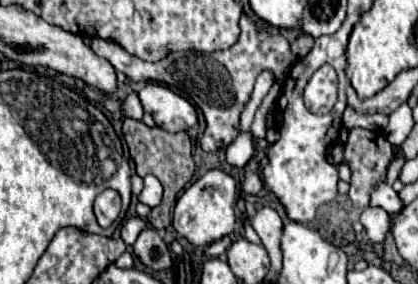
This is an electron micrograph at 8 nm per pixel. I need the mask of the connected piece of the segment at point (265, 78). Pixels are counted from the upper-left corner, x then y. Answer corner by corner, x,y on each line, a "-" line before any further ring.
262,70
258,80
256,80
256,86
254,86
254,92
252,92
252,98
248,102
248,106
244,108
244,118
242,118
242,132
246,132
254,120
254,112
258,110
262,98
268,94
268,90
272,88
272,84
276,82
276,76
272,74
272,70

